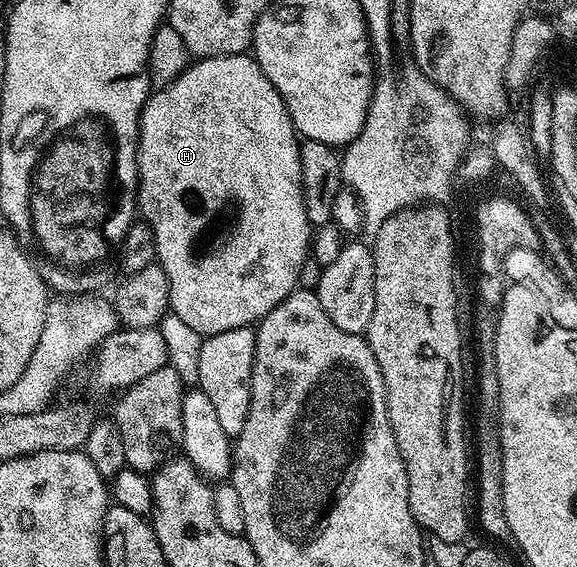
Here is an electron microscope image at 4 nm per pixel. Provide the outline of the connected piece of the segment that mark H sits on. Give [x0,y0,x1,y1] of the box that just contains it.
[135,54,313,338]

